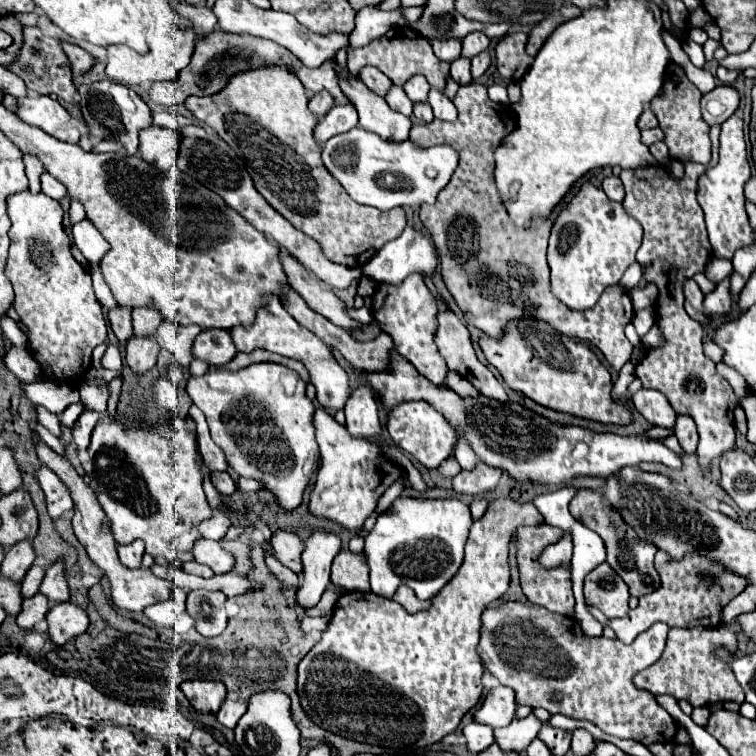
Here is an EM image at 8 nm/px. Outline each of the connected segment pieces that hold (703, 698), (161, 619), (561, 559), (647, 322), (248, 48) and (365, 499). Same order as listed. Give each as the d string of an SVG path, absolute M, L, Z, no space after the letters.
M691 627L691 629L671 629L667 637L665 651L657 663L639 671L633 679L635 687L645 691L667 693L671 697L685 699L693 707L713 705L717 701L737 701L743 703L743 689L737 683L731 667L721 659L715 659L715 647L727 647L729 653L737 651L737 633L729 627Z
M177 587L177 589L173 591L171 599L147 607L143 613L145 613L155 625L161 625L161 627L173 625L175 621L181 619L179 615L185 613L185 597L187 597L187 593Z
M565 533L559 543L549 545L549 547L543 551L543 555L539 557L539 561L543 563L543 567L557 567L557 565L561 565L561 563L569 563L569 561L571 561L571 547L573 547L573 545L571 545L571 539L569 539L569 535Z
M653 306L634 311L633 325L638 333L640 341L642 341L642 337L648 333L655 321L656 311Z
M215 29L211 35L199 35L197 41L199 43L197 43L197 49L191 57L191 63L179 73L177 81L151 83L151 93L149 93L151 101L175 107L175 105L181 105L191 95L205 97L205 95L219 93L227 85L227 79L231 79L231 75L237 75L239 71L249 71L249 69L255 69L259 65L283 65L291 73L295 73L309 91L319 93L319 91L327 89L337 99L337 103L349 103L347 97L343 95L341 87L339 87L339 79L337 79L337 73L335 73L335 63L331 63L331 61L323 63L319 69L307 69L285 47L281 47L281 45L277 45L269 39L251 37L251 35L231 35L231 33L225 33L225 31L219 31L219 29Z
M317 409L315 413L315 429L321 451L321 469L317 473L317 481L311 491L309 503L309 511L315 517L331 519L349 529L361 529L365 519L375 511L379 497L393 483L399 481L403 487L411 487L409 479L403 477L405 469L401 469L397 463L385 457L379 445L367 441L365 437L347 435L347 429L339 425L331 415L327 415L323 409Z

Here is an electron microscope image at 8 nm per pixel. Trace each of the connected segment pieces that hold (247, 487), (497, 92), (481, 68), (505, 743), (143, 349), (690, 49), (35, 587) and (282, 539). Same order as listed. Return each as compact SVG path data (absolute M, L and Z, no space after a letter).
M243 477L237 481L237 487L239 487L241 493L253 493L253 491L263 491L265 489L265 485L261 481L257 481L257 479L243 479Z
M494 84L487 88L487 92L488 92L489 98L492 101L494 101L496 103L501 103L503 105L510 104L506 87L499 85L499 84Z
M483 51L483 53L475 55L475 57L471 59L471 75L473 75L473 79L481 77L481 75L487 71L489 65L491 65L491 55L489 55L489 51Z
M529 713L523 719L515 717L507 727L495 729L495 741L505 751L519 751L519 753L523 753L525 747L537 737L541 725L543 723L533 713Z
M133 337L127 341L125 349L127 349L127 355L125 355L127 365L137 375L143 375L155 367L161 345L159 345L157 337Z
M685 39L685 41L683 41L683 51L689 55L689 59L691 59L691 63L693 63L695 67L703 67L703 65L705 65L703 47L701 47L701 45L697 45L695 41Z
M33 565L33 567L27 571L25 579L21 581L21 587L23 587L21 593L23 593L25 599L33 597L33 595L39 591L39 585L41 585L43 577L45 577L45 569L43 569L41 565Z
M279 531L269 539L277 559L287 565L291 571L295 571L297 575L303 573L303 563L301 563L301 553L303 553L303 541L295 535L295 533L287 533L287 531Z

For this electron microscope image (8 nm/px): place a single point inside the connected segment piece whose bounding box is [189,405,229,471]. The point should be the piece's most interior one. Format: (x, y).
(213, 457)

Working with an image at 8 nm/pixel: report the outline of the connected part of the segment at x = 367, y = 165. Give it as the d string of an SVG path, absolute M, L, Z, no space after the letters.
M361 127L331 137L321 149L325 167L341 181L351 199L379 211L435 203L437 193L449 183L459 163L459 153L447 145L417 147L409 139L403 143L387 143L387 139L379 139L379 135Z

